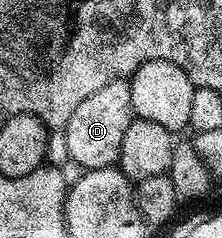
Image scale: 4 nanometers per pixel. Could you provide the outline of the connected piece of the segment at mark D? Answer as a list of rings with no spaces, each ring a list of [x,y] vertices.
[[[123,79],[111,81],[103,85],[103,89],[91,93],[91,97],[86,97],[75,113],[71,113],[71,121],[63,128],[65,151],[85,171],[112,167],[123,145],[123,133],[127,133],[127,125],[131,125],[134,118],[128,82]]]

